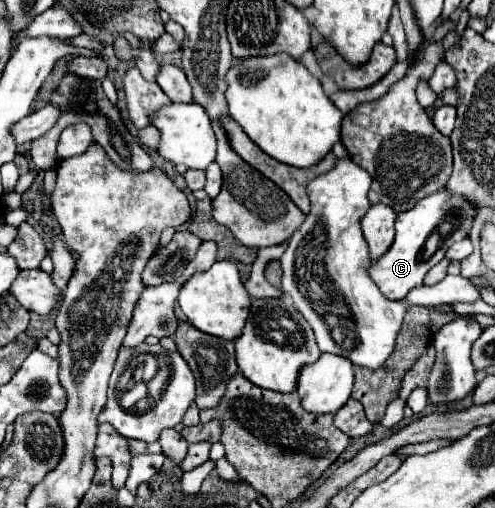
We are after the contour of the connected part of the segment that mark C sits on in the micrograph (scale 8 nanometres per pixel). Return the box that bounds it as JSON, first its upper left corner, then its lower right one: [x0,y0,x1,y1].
[369,189,477,301]

